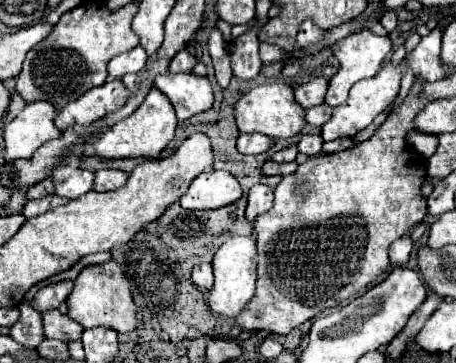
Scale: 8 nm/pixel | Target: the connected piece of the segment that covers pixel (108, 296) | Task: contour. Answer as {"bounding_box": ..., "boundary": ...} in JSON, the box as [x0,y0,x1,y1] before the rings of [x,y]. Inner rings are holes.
{"bounding_box":[66,260,136,332],"boundary":[[[114,260],[86,266],[74,280],[74,288],[66,304],[68,304],[68,316],[78,324],[82,324],[84,328],[110,326],[116,332],[130,332],[136,328],[136,304],[132,300],[128,278],[122,266]]]}

